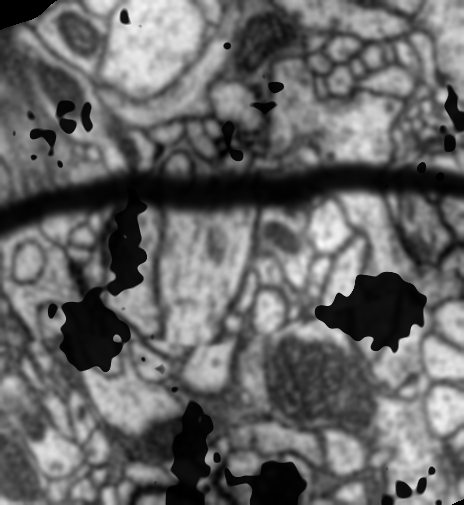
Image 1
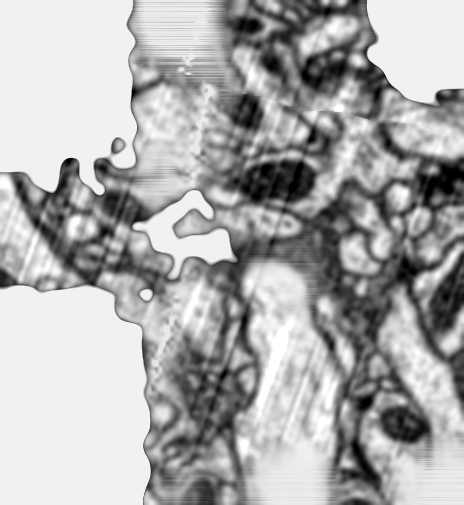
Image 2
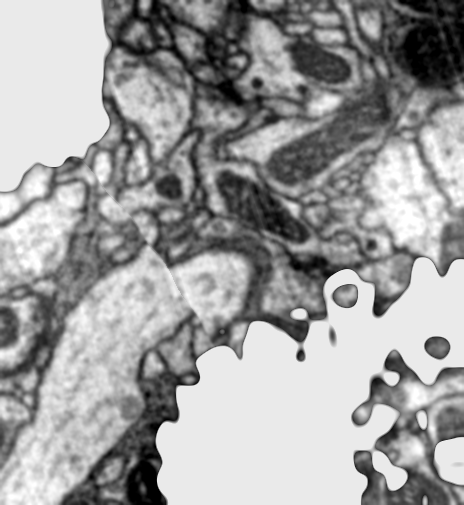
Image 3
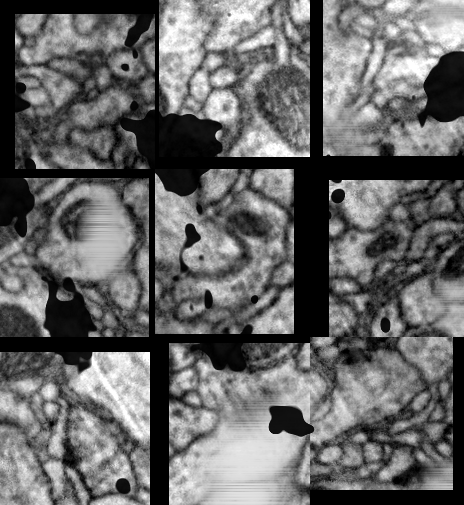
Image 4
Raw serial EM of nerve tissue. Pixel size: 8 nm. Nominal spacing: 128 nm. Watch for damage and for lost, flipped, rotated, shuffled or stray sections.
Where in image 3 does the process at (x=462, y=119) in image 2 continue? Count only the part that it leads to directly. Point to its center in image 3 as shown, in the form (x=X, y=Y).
(x=153, y=92)

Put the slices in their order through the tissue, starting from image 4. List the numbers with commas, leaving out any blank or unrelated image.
4, 1, 3, 2

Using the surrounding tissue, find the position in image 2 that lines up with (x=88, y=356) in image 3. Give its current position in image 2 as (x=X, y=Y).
(x=304, y=410)

